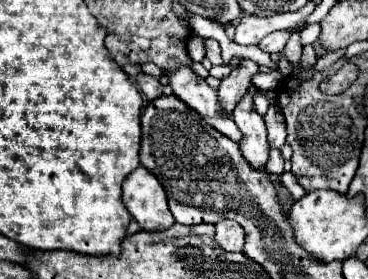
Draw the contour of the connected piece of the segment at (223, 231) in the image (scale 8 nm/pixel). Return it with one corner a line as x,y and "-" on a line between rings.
223,219
223,221
215,223
215,241
225,251
243,251
245,231
239,223
235,223
231,219

